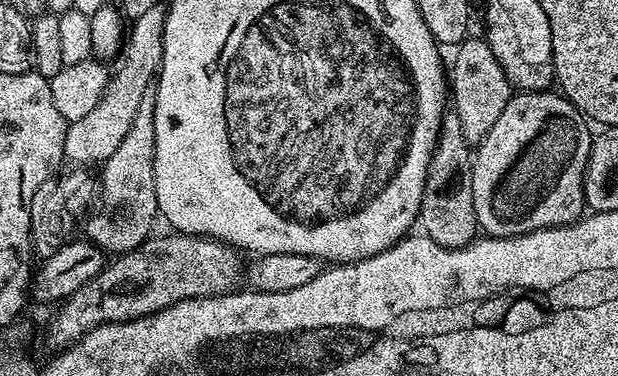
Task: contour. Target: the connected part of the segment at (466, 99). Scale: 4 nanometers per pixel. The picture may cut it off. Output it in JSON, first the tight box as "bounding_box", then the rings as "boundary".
{"bounding_box":[449,38,513,146],"boundary":[[[468,38],[454,49],[455,61],[449,64],[449,96],[455,100],[453,115],[461,122],[461,134],[465,134],[467,143],[478,146],[493,130],[493,122],[501,118],[501,110],[509,106],[513,95],[513,85],[501,70],[501,62],[493,54],[486,39]]]}

